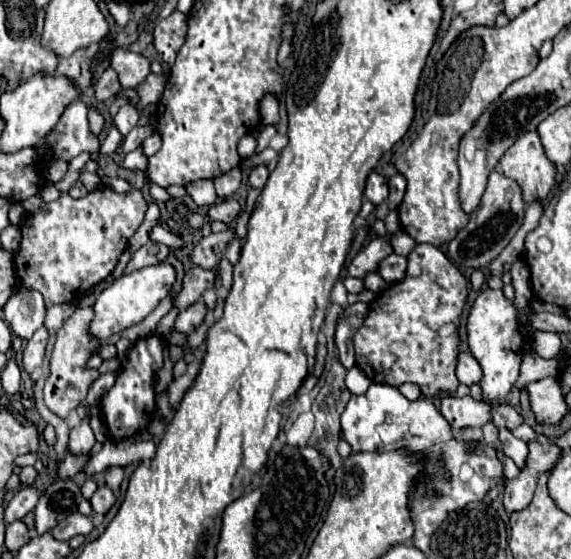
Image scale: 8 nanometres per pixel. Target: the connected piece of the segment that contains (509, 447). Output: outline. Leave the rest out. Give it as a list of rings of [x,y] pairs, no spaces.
[[[501,428],[499,430],[499,440],[503,446],[503,452],[515,460],[515,464],[521,464],[521,460],[525,460],[525,442],[515,438],[511,430]]]

